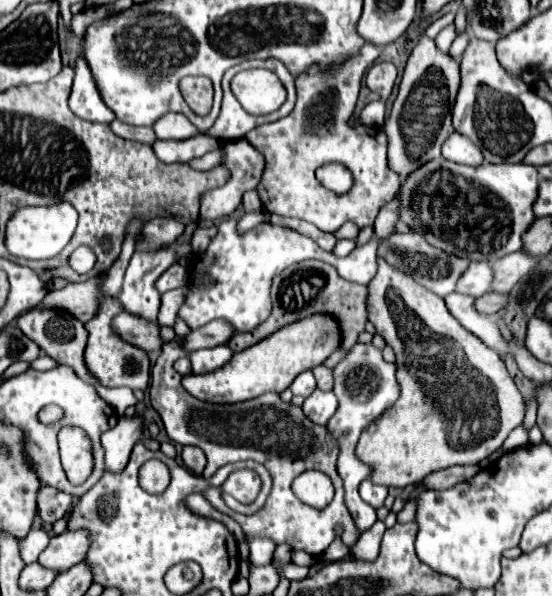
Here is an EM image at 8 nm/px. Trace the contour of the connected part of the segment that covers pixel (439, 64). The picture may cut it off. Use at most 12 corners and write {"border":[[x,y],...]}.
{"border":[[422,37],[384,123],[402,181],[442,157],[460,63]]}

